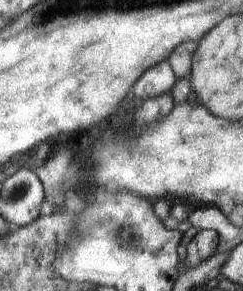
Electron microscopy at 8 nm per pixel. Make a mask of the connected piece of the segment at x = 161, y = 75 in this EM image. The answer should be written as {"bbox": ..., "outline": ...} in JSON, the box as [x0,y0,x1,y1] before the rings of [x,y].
{"bbox":[133,60,177,103],"outline":[[[168,60],[157,63],[155,67],[149,68],[149,72],[145,72],[145,76],[141,76],[141,80],[137,80],[137,88],[133,88],[133,94],[139,96],[140,103],[171,93],[177,79]]]}

